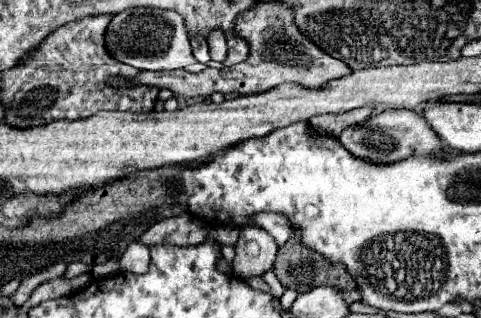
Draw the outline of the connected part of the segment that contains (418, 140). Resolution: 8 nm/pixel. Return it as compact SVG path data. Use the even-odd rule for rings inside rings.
M390 110L370 118L364 126L346 128L340 136L340 144L352 156L368 160L368 162L374 160L374 164L392 164L410 156L426 156L426 158L438 158L438 160L448 156L440 136L436 136L436 132L428 126L428 122L412 110Z

